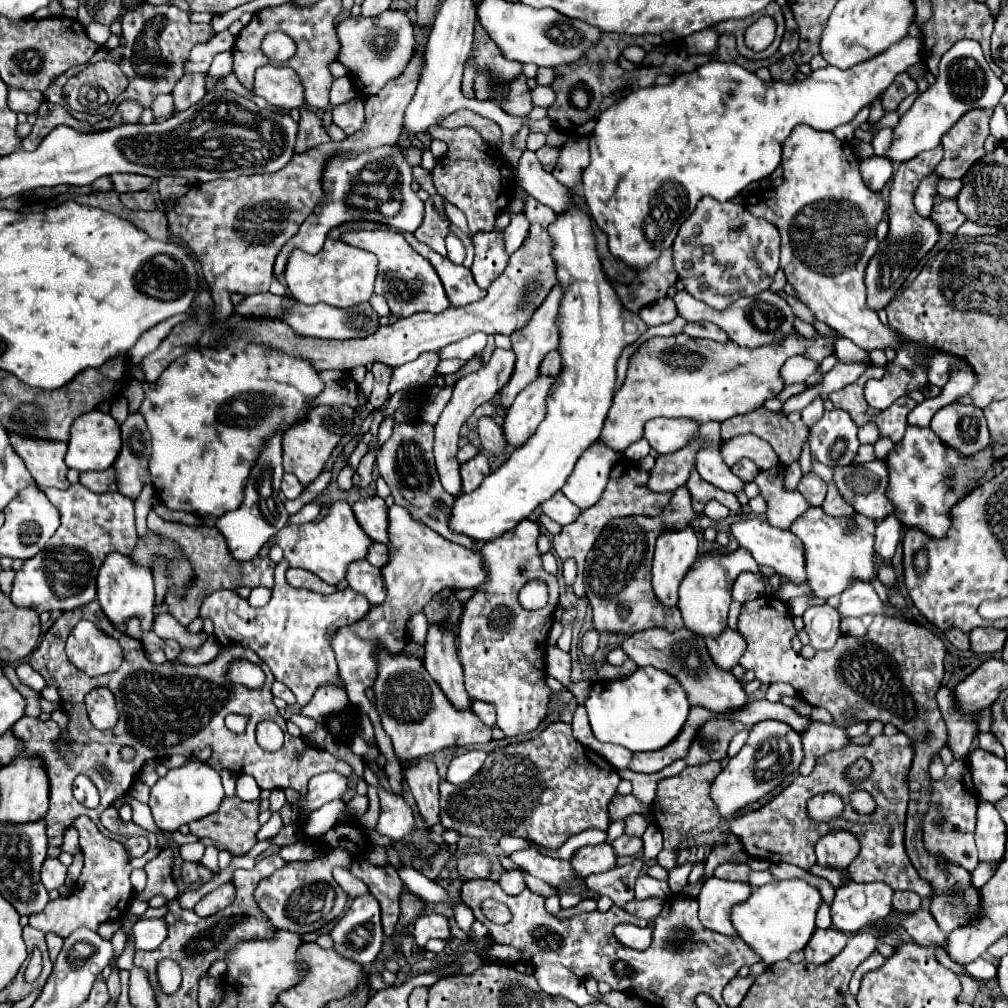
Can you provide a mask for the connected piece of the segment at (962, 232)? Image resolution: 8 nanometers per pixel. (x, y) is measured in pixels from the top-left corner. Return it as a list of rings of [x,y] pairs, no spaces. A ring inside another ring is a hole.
[[[966,220],[966,222],[958,228],[958,232],[956,232],[954,236],[980,236],[980,234],[986,234],[986,228],[980,226],[980,224],[976,224],[976,222]]]

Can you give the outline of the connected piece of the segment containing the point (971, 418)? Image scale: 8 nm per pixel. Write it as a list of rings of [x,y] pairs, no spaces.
[[[954,402],[940,408],[932,416],[930,428],[944,444],[960,450],[964,456],[976,454],[990,444],[984,412],[972,404]]]

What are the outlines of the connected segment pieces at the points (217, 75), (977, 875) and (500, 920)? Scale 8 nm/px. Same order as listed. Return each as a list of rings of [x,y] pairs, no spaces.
[[[222,52],[214,58],[208,74],[214,78],[214,80],[222,80],[224,76],[228,76],[232,72],[232,54],[230,52]]]
[[[1002,858],[996,860],[996,864],[978,864],[976,870],[972,872],[972,884],[974,884],[976,888],[982,888],[982,886],[994,876],[996,866],[1000,866],[1000,864],[1002,864]]]
[[[486,900],[486,902],[482,902],[482,910],[484,910],[484,916],[496,924],[506,924],[510,920],[510,910],[502,902]]]

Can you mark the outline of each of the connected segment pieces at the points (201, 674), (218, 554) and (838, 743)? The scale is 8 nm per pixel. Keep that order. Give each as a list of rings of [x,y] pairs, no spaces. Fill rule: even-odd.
[[[94,600],[94,602],[90,602],[90,604],[86,604],[86,606],[82,606],[82,608],[76,608],[76,610],[70,610],[70,612],[64,612],[64,614],[62,614],[62,616],[60,616],[60,618],[58,618],[54,624],[52,624],[52,628],[50,628],[50,630],[44,634],[44,638],[42,638],[40,646],[38,646],[38,648],[36,648],[36,650],[30,654],[30,666],[32,666],[36,672],[40,672],[40,674],[44,676],[44,680],[48,682],[48,686],[56,686],[56,688],[58,688],[58,692],[60,692],[60,696],[62,696],[62,708],[64,708],[64,712],[66,712],[66,714],[68,714],[68,718],[70,718],[70,720],[68,720],[66,734],[68,734],[68,740],[72,742],[72,754],[68,754],[68,756],[64,756],[64,758],[62,758],[62,756],[58,756],[58,754],[54,752],[54,748],[52,748],[52,740],[56,740],[56,738],[60,736],[60,728],[58,728],[58,724],[54,724],[54,726],[46,726],[46,722],[40,722],[40,720],[30,720],[28,716],[24,716],[24,718],[22,718],[20,722],[16,722],[16,724],[14,724],[14,728],[12,728],[12,734],[14,734],[14,736],[16,736],[16,738],[22,742],[22,746],[24,746],[24,748],[18,752],[18,756],[16,756],[14,760],[18,760],[18,758],[42,758],[44,768],[46,768],[46,774],[48,774],[48,780],[50,780],[50,808],[48,808],[48,814],[46,814],[46,818],[44,818],[44,822],[46,822],[46,836],[48,836],[48,846],[50,846],[50,848],[60,846],[60,844],[62,844],[64,830],[70,826],[70,822],[72,822],[76,816],[86,814],[86,816],[90,816],[90,818],[92,818],[102,834],[114,840],[116,840],[116,838],[119,840],[125,840],[119,842],[122,842],[126,848],[128,848],[131,858],[142,856],[146,850],[148,850],[148,840],[146,840],[144,836],[132,836],[124,839],[118,835],[116,836],[116,834],[112,834],[101,825],[100,814],[102,814],[102,812],[104,812],[104,810],[106,810],[106,808],[112,804],[112,800],[122,798],[122,796],[124,796],[124,794],[130,790],[130,786],[132,786],[132,782],[136,780],[136,776],[140,774],[140,766],[144,764],[144,760],[146,760],[146,758],[160,758],[160,760],[162,760],[162,758],[166,758],[166,756],[170,756],[170,754],[198,756],[198,754],[204,750],[204,746],[208,746],[208,748],[212,748],[210,766],[212,766],[214,770],[218,770],[218,772],[222,772],[222,770],[230,770],[230,772],[234,772],[234,774],[250,774],[250,776],[254,776],[254,778],[256,778],[256,782],[258,782],[258,786],[260,786],[262,790],[264,790],[264,788],[268,788],[268,790],[272,790],[272,788],[282,788],[282,790],[284,790],[284,788],[294,788],[294,790],[296,790],[296,792],[298,792],[302,798],[304,798],[304,796],[306,796],[306,792],[308,792],[308,788],[306,788],[306,786],[308,786],[308,780],[310,780],[312,776],[320,774],[320,772],[336,770],[336,772],[340,772],[340,774],[346,777],[351,775],[352,767],[349,764],[346,764],[344,760],[336,758],[336,756],[332,756],[332,754],[330,754],[330,752],[326,752],[326,750],[312,748],[312,746],[308,746],[308,744],[304,742],[304,738],[300,738],[300,736],[298,736],[298,738],[294,738],[294,736],[290,736],[288,732],[286,732],[286,742],[284,742],[284,746],[282,746],[278,752],[266,752],[266,750],[262,750],[262,748],[258,746],[258,742],[256,742],[256,724],[258,724],[258,722],[262,722],[262,720],[274,720],[274,722],[276,722],[276,724],[278,724],[282,730],[286,730],[286,722],[284,722],[284,718],[278,714],[278,708],[276,708],[276,706],[274,706],[274,702],[272,702],[272,692],[270,692],[270,690],[272,690],[272,684],[274,684],[274,676],[272,676],[272,672],[270,672],[270,668],[268,668],[268,666],[262,666],[264,674],[266,674],[266,682],[264,682],[264,686],[262,686],[260,690],[252,690],[252,692],[250,692],[250,690],[246,690],[246,688],[230,688],[230,686],[228,686],[228,682],[224,680],[224,674],[226,674],[228,662],[230,662],[230,660],[234,660],[234,658],[244,658],[244,660],[250,660],[250,662],[256,662],[256,664],[260,664],[260,662],[262,662],[262,660],[256,656],[256,652],[252,652],[252,650],[248,650],[248,648],[244,648],[244,646],[222,646],[222,648],[220,648],[220,652],[218,652],[218,656],[216,656],[212,662],[208,662],[208,664],[200,664],[200,666],[174,666],[174,664],[170,664],[170,662],[164,662],[164,664],[160,664],[160,666],[158,666],[158,664],[154,664],[154,662],[150,662],[150,660],[146,658],[146,652],[144,652],[144,648],[142,648],[142,644],[140,644],[138,640],[132,640],[132,638],[124,636],[124,634],[122,634],[122,632],[120,632],[120,630],[118,630],[118,628],[116,628],[116,626],[114,626],[114,624],[112,624],[112,622],[110,622],[106,616],[104,616],[104,612],[102,612],[102,608],[100,608],[100,604],[98,604],[96,600]],[[82,618],[98,618],[98,628],[102,628],[106,634],[110,632],[110,636],[114,636],[114,638],[120,642],[120,646],[122,646],[122,650],[124,650],[124,662],[122,662],[122,666],[120,666],[116,672],[106,674],[106,676],[96,676],[96,678],[90,678],[90,676],[86,676],[84,672],[80,672],[80,670],[78,670],[78,668],[76,668],[76,666],[74,666],[74,664],[68,660],[68,656],[66,656],[66,652],[64,652],[66,638],[68,638],[68,634],[70,634],[70,628],[74,628],[74,626],[76,626],[76,622],[80,622]],[[98,686],[108,686],[108,688],[110,688],[110,690],[116,694],[116,702],[118,702],[118,710],[120,710],[120,720],[118,720],[118,724],[116,724],[112,730],[96,730],[96,728],[92,726],[92,722],[90,722],[88,714],[86,714],[84,696],[86,696],[86,694],[88,694],[92,688],[98,688]],[[230,712],[236,712],[236,714],[248,714],[248,716],[250,716],[250,722],[248,722],[248,728],[246,728],[246,732],[244,732],[244,734],[240,734],[240,736],[238,736],[238,734],[232,734],[232,732],[230,732],[230,730],[224,726],[224,716],[226,716],[226,714],[230,714]],[[126,744],[128,744],[128,746],[134,746],[134,748],[138,750],[138,756],[136,756],[132,762],[124,762],[124,760],[120,758],[120,748],[122,748],[122,746],[126,746]],[[100,766],[104,766],[104,768],[108,768],[108,770],[112,772],[112,782],[104,782],[104,778],[102,778],[102,776],[100,776],[100,772],[98,772],[98,768],[100,768]],[[78,774],[88,774],[88,776],[90,776],[90,780],[94,780],[94,784],[98,786],[98,790],[100,790],[100,798],[102,798],[102,800],[100,800],[100,806],[98,806],[96,810],[88,810],[86,806],[78,804],[78,802],[76,802],[76,798],[72,796],[72,780],[74,780]]]
[[[150,510],[148,528],[158,536],[176,542],[180,552],[184,554],[184,558],[192,564],[192,580],[186,586],[184,598],[180,598],[176,594],[178,592],[176,586],[172,586],[172,590],[164,596],[164,604],[168,606],[168,612],[172,616],[176,616],[176,620],[182,626],[188,626],[198,616],[198,610],[200,610],[200,604],[202,604],[204,596],[212,594],[214,590],[220,590],[220,588],[238,590],[240,586],[248,586],[248,588],[256,588],[256,586],[272,588],[274,586],[274,568],[276,568],[276,564],[268,556],[264,556],[264,558],[256,556],[250,562],[236,562],[232,558],[228,546],[226,546],[226,540],[222,536],[222,532],[216,526],[208,528],[208,526],[188,526],[188,524],[180,524],[180,522],[168,522],[168,520],[160,518],[154,510]]]
[[[812,722],[802,732],[802,744],[804,744],[804,762],[800,766],[800,774],[808,776],[814,768],[816,758],[824,756],[826,752],[840,750],[850,746],[850,738],[846,734],[846,728],[840,728],[836,724],[824,724],[824,722]]]

